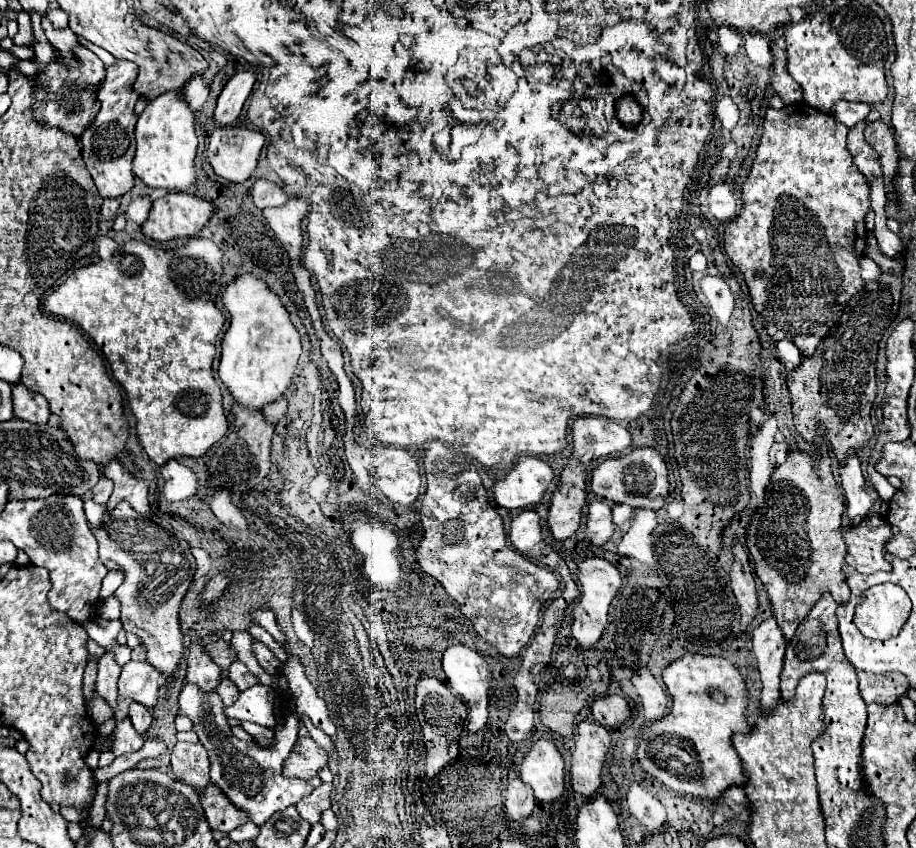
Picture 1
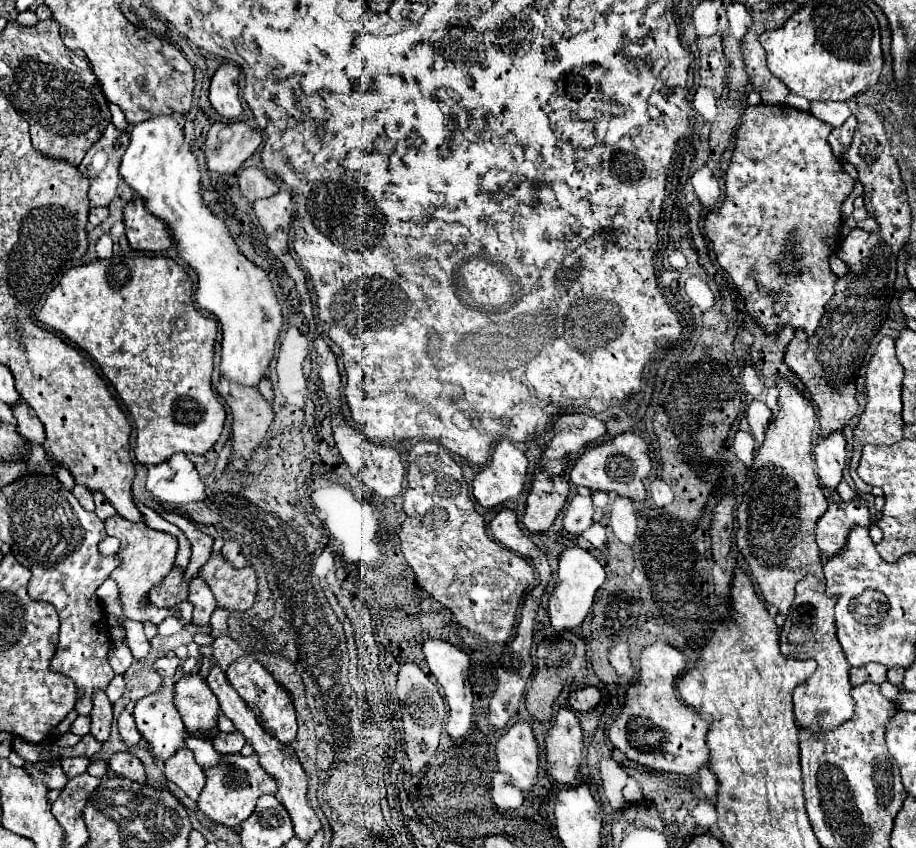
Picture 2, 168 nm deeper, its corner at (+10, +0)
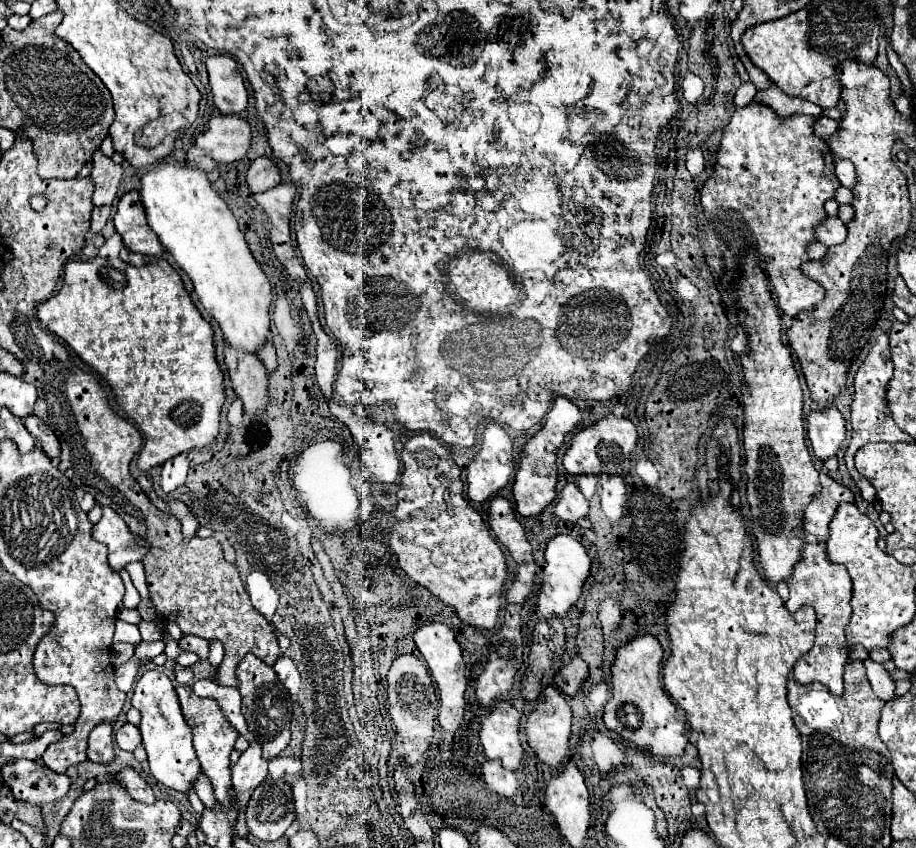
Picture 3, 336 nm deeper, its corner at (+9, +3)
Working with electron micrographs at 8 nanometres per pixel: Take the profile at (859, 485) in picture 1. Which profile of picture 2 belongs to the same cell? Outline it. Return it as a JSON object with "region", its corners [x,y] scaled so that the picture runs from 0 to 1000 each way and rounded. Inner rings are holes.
{"region":[[[919,509],[895,514],[889,526],[889,542],[893,561],[902,575],[913,578],[924,552],[924,517]]]}

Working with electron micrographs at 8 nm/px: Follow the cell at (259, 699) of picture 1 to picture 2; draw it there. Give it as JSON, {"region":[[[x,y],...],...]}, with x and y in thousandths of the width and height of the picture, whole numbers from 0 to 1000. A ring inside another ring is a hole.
{"region":[[[175,776],[170,778],[168,788],[175,792],[177,802],[181,804],[181,811],[175,811],[175,818],[170,821],[164,821],[164,823],[153,823],[148,828],[148,835],[146,835],[146,849],[148,849],[148,856],[155,866],[155,870],[162,875],[162,882],[164,882],[164,889],[170,899],[183,899],[181,894],[188,894],[188,889],[192,889],[192,884],[201,884],[203,882],[203,858],[201,858],[201,851],[190,833],[190,790],[192,785],[197,783],[199,778],[197,776]]]}

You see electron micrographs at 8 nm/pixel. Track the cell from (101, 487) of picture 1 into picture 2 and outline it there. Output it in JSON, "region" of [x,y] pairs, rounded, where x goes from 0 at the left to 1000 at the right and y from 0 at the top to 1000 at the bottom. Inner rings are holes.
{"region":[[[81,573],[79,583],[83,585],[83,590],[87,592],[87,597],[96,604],[103,604],[103,590],[100,590],[100,580],[96,580],[96,575],[90,575],[90,573]]]}

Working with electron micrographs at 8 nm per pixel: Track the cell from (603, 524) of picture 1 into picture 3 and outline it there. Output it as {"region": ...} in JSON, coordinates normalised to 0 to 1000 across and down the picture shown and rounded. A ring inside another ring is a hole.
{"region":[[[619,570],[617,577],[610,581],[610,591],[606,596],[606,607],[615,614],[630,617],[632,612],[641,610],[643,591],[636,586],[628,570]]]}

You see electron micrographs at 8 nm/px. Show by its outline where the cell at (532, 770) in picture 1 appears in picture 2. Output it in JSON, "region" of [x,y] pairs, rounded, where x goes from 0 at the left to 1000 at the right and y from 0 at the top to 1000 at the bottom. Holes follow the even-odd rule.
{"region":[[[574,851],[559,854],[541,875],[541,899],[544,908],[557,915],[557,922],[568,932],[579,932],[585,925],[587,915],[587,877],[581,866],[581,858]]]}

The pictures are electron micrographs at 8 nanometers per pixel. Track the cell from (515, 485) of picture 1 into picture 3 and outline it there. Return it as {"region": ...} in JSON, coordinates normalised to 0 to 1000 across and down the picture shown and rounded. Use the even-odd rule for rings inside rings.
{"region":[[[532,496],[527,504],[527,513],[525,513],[525,529],[519,537],[516,546],[510,551],[510,586],[521,593],[527,593],[527,591],[540,586],[564,558],[564,551],[567,548],[562,544],[560,522],[558,522],[556,513],[551,511],[551,506],[547,501]]]}

